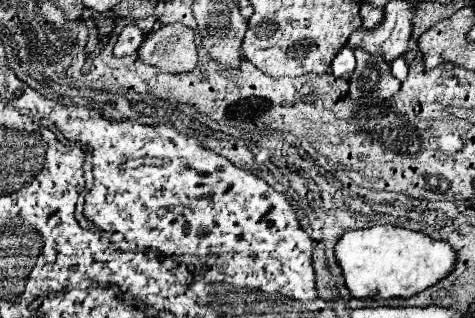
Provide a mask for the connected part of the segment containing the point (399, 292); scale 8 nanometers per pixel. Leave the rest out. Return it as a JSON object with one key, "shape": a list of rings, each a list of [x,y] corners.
{"shape":[[[392,225],[344,231],[336,241],[334,255],[350,295],[372,299],[416,295],[444,279],[454,269],[456,261],[456,253],[448,243],[434,241],[420,231],[408,231]]]}

